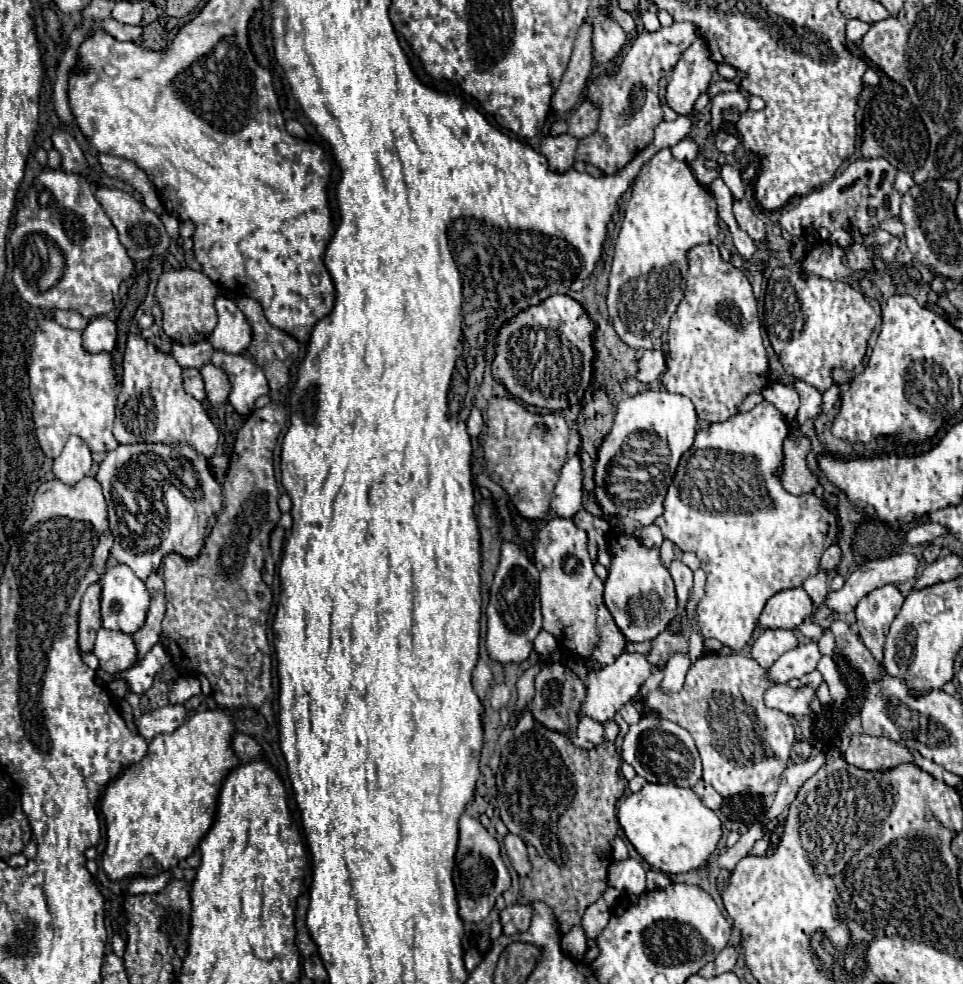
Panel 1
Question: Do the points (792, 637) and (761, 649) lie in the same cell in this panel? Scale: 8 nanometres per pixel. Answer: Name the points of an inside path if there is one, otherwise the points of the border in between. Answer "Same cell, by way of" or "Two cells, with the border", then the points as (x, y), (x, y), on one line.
Same cell, by way of (776, 645)

